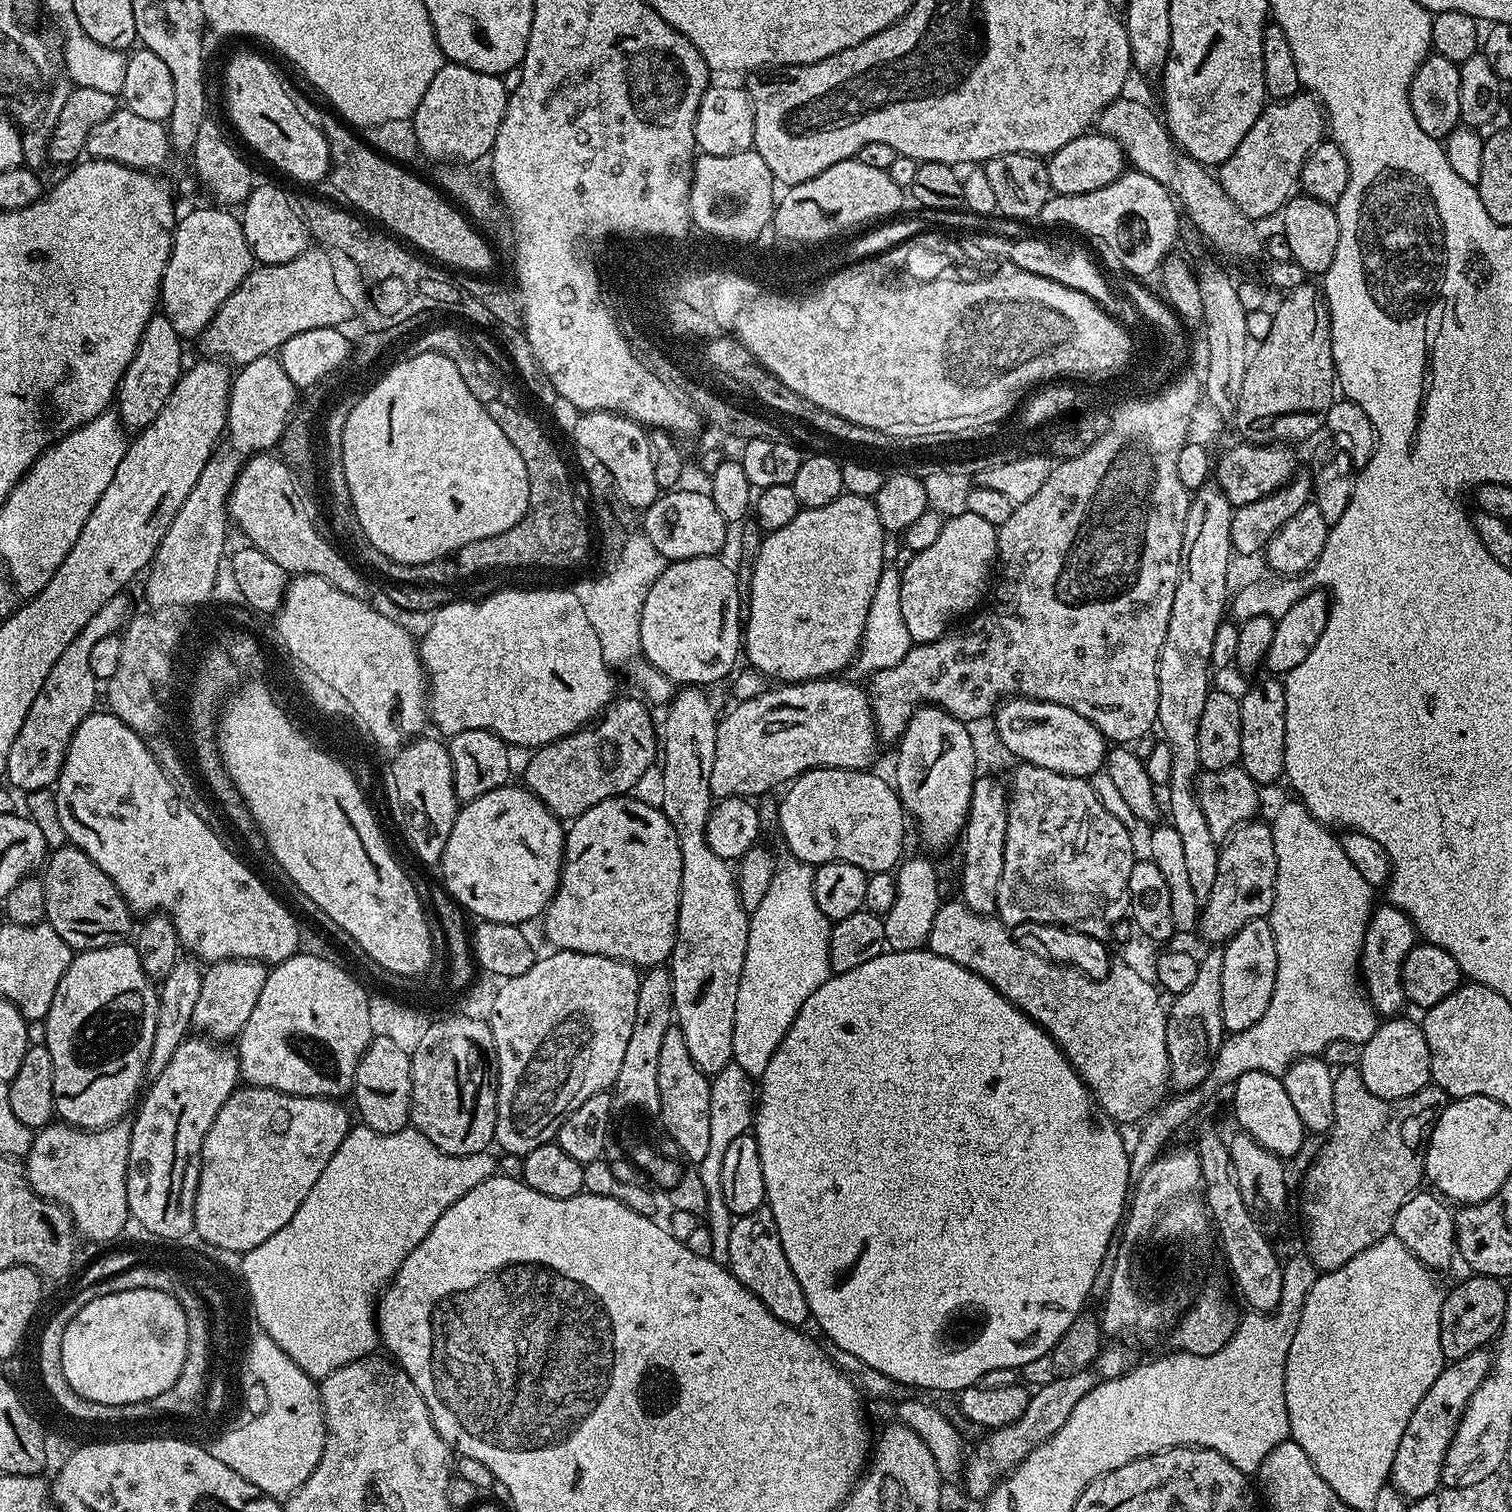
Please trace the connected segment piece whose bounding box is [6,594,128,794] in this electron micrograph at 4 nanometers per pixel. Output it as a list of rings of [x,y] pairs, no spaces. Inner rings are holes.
[[[124,594],[116,596],[105,608],[98,610],[98,614],[86,622],[86,626],[82,626],[78,638],[70,642],[62,658],[54,662],[54,670],[50,670],[38,698],[34,698],[30,706],[30,714],[26,714],[26,722],[22,722],[22,730],[18,730],[18,738],[14,738],[14,746],[10,746],[6,780],[13,789],[21,788],[21,793],[27,794],[43,788],[51,789],[55,785],[74,730],[78,730],[78,726],[97,707],[98,681],[94,670],[90,670],[90,649],[100,636],[105,635],[106,630],[111,629],[108,627],[115,620],[120,620],[127,614],[126,597]]]

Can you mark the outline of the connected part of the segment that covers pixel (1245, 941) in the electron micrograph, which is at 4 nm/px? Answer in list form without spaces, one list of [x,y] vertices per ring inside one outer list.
[[[1267,919],[1246,922],[1246,926],[1223,945],[1223,949],[1221,1022],[1229,1033],[1241,1032],[1254,1026],[1254,1022],[1266,1014],[1266,1006],[1270,1006],[1274,994],[1274,978],[1278,974],[1274,930]]]

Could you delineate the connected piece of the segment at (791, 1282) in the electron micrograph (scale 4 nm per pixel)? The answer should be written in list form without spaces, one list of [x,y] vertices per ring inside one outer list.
[[[767,1206],[733,1219],[729,1260],[726,1267],[734,1274],[734,1278],[738,1278],[738,1282],[742,1282],[742,1286],[746,1286],[746,1290],[750,1290],[750,1294],[759,1298],[762,1306],[766,1306],[766,1310],[770,1310],[774,1318],[793,1326],[804,1326],[804,1323],[809,1323],[810,1313],[806,1294],[802,1294],[802,1286],[798,1286],[798,1278],[794,1278],[794,1270],[790,1270],[790,1262],[786,1262],[786,1254],[782,1250],[782,1238],[778,1238],[778,1226],[774,1226],[774,1214],[770,1214]]]

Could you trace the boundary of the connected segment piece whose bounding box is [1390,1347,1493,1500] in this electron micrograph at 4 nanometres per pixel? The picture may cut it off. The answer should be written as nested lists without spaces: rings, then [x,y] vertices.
[[[1483,1347],[1466,1354],[1466,1358],[1445,1363],[1438,1378],[1434,1378],[1434,1386],[1430,1386],[1422,1402],[1414,1406],[1410,1422],[1406,1422],[1406,1426],[1399,1429],[1398,1454],[1394,1454],[1390,1484],[1408,1499],[1421,1500],[1423,1496],[1432,1496],[1441,1487],[1440,1475],[1446,1450],[1458,1430],[1458,1422],[1474,1390],[1482,1386],[1492,1368],[1492,1357],[1493,1353]]]

